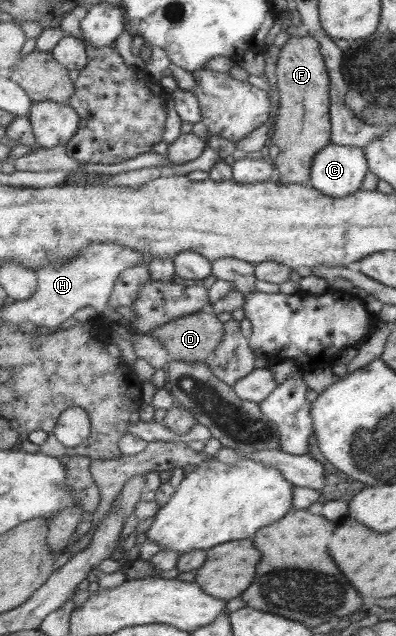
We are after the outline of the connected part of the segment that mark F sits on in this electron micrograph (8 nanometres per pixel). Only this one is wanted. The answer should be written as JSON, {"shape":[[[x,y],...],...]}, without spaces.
{"shape":[[[301,33],[298,37],[291,37],[285,42],[283,47],[280,48],[279,57],[276,64],[276,76],[277,76],[277,86],[279,89],[279,114],[275,119],[275,124],[273,126],[273,136],[271,136],[270,144],[275,144],[275,146],[279,147],[279,154],[272,161],[275,164],[275,168],[277,172],[279,172],[279,180],[278,183],[282,184],[295,184],[295,185],[308,185],[310,169],[312,165],[312,160],[315,154],[319,152],[324,146],[327,146],[330,142],[330,134],[331,134],[331,125],[330,125],[330,78],[327,74],[327,69],[324,63],[324,58],[322,52],[320,51],[320,44],[317,42],[311,35]]]}

